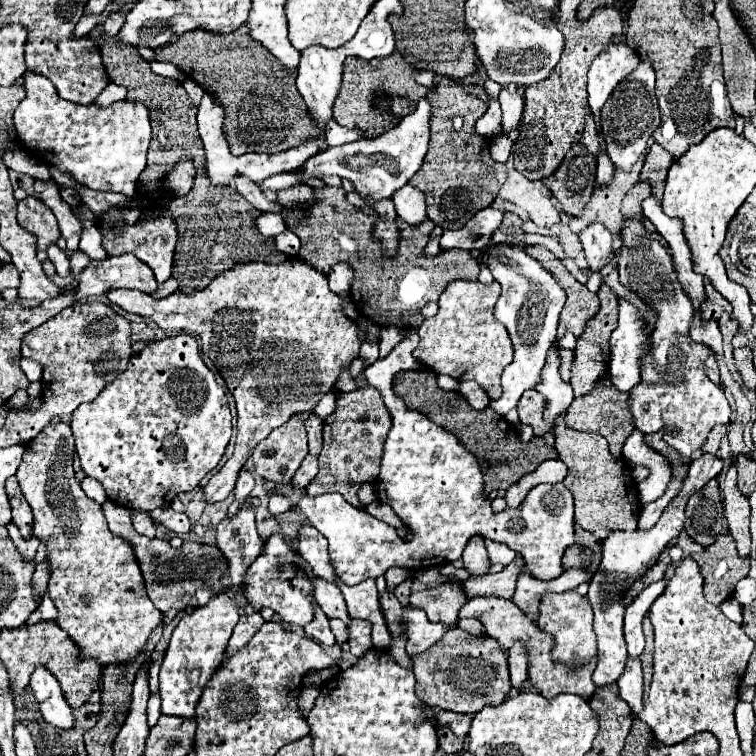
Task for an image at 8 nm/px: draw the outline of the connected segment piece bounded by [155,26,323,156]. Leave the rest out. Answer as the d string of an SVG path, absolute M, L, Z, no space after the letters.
M241 26L233 34L209 34L205 30L193 30L183 34L175 44L155 48L155 60L173 62L179 66L191 80L195 80L207 94L213 94L225 108L225 134L231 146L231 154L241 156L247 152L283 152L309 138L323 140L323 132L317 130L313 116L309 114L305 100L301 98L295 78L297 72L283 68L283 64L253 36L249 34L249 26Z

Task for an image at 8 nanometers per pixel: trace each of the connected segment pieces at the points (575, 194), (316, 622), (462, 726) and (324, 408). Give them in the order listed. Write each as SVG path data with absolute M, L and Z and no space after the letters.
M579 142L565 154L561 168L543 182L567 214L581 216L595 186L595 156Z
M317 608L315 618L313 618L311 624L307 624L303 630L305 630L305 634L307 634L309 638L317 640L317 642L323 644L323 646L333 646L333 644L335 644L335 636L333 636L333 632L331 632L331 628L329 628L329 620L327 620L327 616L323 614L321 608Z
M439 710L439 712L437 712L437 722L439 722L439 726L451 728L451 730L453 730L457 736L461 736L461 738L469 732L471 720L473 720L471 714L457 714L457 712L445 712L445 710Z
M331 390L331 392L325 394L325 396L319 400L319 404L313 408L313 414L319 416L321 420L325 420L329 414L333 414L335 411L337 398L337 393Z

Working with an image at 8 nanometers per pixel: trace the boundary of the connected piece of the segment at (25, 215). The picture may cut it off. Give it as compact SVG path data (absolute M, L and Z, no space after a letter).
M27 196L17 206L17 222L21 228L37 236L37 248L45 250L59 240L59 226L55 214L35 196Z

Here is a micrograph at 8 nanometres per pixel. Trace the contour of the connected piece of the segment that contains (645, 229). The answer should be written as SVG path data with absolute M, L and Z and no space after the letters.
M631 218L623 224L619 246L619 280L659 312L659 320L651 334L651 346L647 360L643 362L641 382L631 390L629 408L633 412L633 424L643 434L653 434L663 428L677 428L679 434L665 434L665 442L673 446L683 458L695 458L701 446L717 424L729 424L731 408L723 390L703 374L703 364L709 356L709 348L689 338L689 326L693 320L693 306L687 294L681 290L677 274L673 270L671 254L661 234L647 218Z

